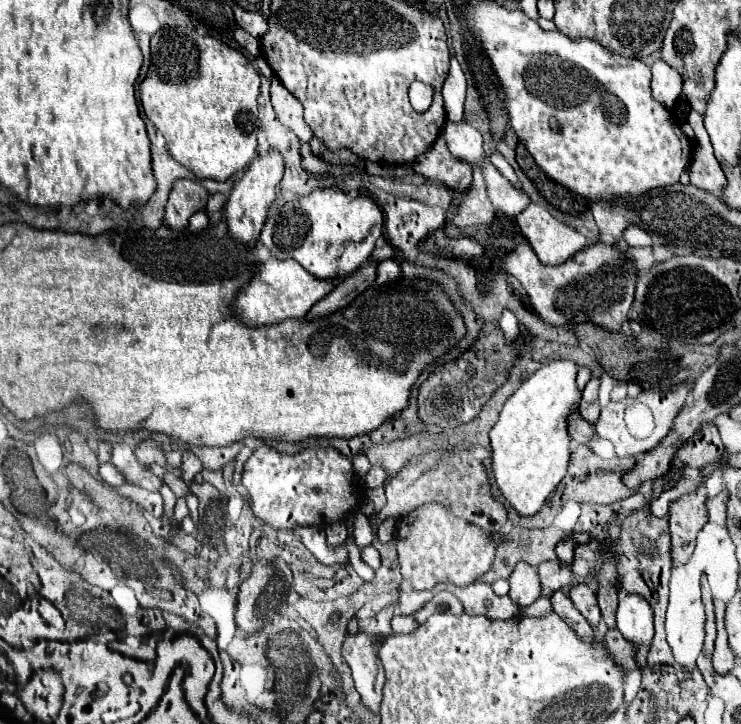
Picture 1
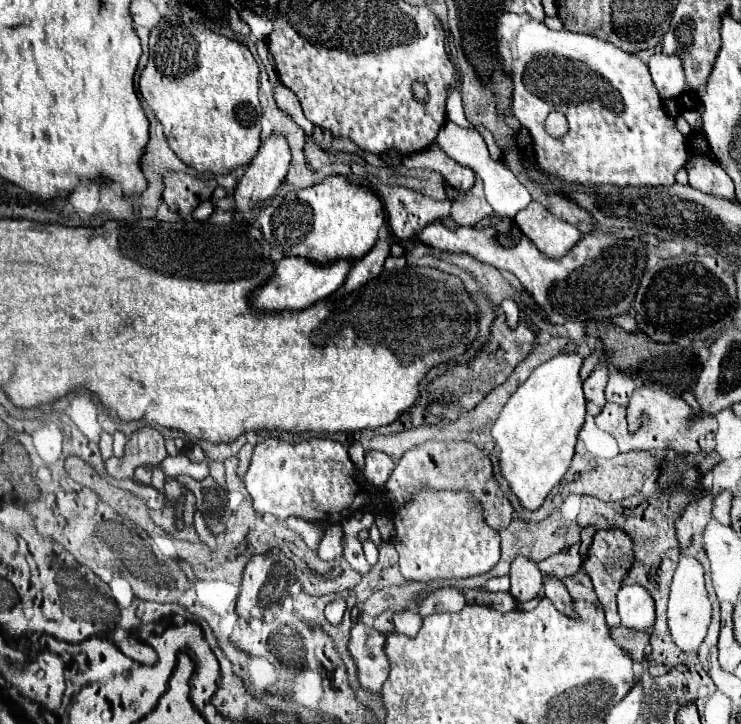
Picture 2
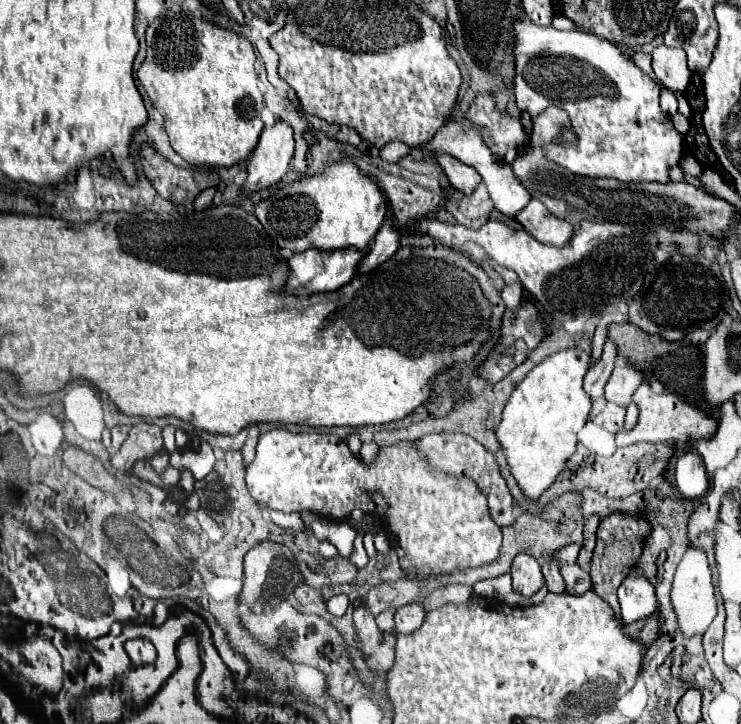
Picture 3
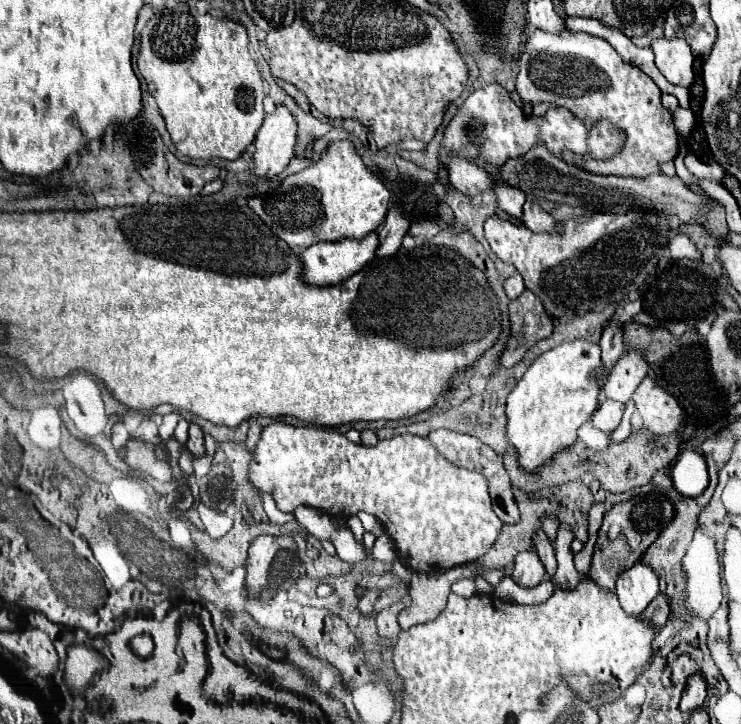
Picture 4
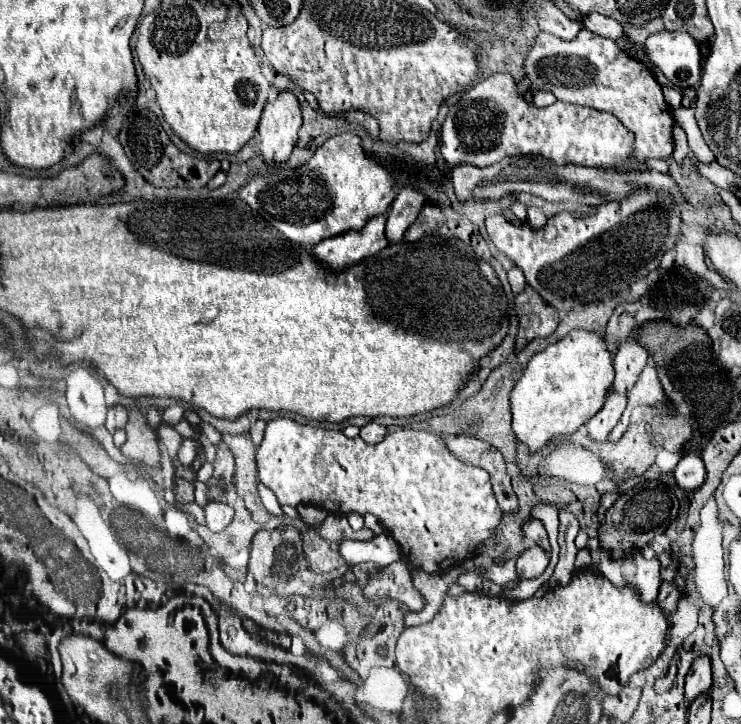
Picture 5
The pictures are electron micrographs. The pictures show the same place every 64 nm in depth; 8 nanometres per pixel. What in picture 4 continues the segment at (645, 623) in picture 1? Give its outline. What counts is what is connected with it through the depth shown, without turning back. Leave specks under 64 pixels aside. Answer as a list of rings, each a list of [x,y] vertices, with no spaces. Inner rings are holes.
[[[638,560],[632,568],[622,570],[616,578],[616,594],[626,612],[640,614],[658,596],[658,576],[654,570]]]

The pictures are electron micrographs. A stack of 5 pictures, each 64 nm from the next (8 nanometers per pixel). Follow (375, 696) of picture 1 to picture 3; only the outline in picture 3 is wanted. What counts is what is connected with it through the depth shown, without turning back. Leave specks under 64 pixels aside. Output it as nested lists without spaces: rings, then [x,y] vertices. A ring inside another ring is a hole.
[[[360,604],[354,610],[354,622],[356,622],[358,638],[362,642],[362,650],[368,658],[370,668],[388,672],[394,664],[396,640],[392,640],[390,634],[382,634],[378,630],[378,626],[374,624],[374,616],[368,612],[366,604]]]

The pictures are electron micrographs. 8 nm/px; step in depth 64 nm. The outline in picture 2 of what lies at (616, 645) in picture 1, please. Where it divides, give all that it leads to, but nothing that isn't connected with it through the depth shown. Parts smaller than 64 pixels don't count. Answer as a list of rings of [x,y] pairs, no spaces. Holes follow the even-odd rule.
[[[618,626],[612,630],[612,636],[620,646],[624,646],[624,650],[636,660],[636,664],[640,664],[644,660],[644,650],[650,642],[648,630],[630,630],[630,628]]]

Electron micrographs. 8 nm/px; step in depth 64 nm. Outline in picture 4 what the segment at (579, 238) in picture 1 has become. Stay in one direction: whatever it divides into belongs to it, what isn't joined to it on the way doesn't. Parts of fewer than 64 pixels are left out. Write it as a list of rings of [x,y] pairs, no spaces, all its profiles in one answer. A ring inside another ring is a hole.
[[[526,202],[524,204],[524,216],[522,222],[532,230],[532,232],[556,232],[554,230],[554,218],[542,210],[536,202]]]

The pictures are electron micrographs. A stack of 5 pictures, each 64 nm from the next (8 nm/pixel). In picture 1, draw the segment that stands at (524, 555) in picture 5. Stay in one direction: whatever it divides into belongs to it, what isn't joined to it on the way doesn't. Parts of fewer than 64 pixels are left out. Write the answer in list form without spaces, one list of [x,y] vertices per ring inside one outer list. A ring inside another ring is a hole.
[[[518,562],[514,566],[512,576],[508,578],[510,582],[510,592],[508,596],[518,604],[518,606],[530,606],[538,596],[540,596],[540,578],[538,570],[530,564]]]

